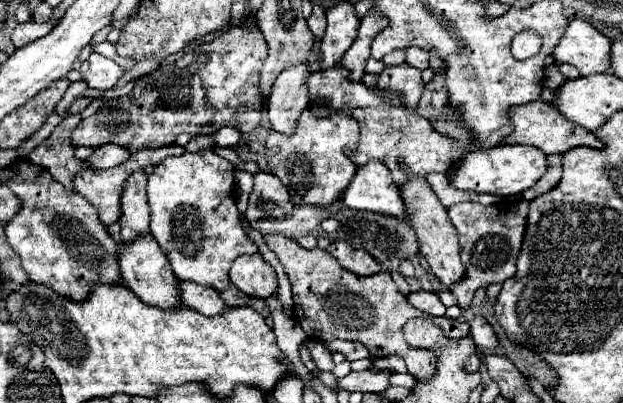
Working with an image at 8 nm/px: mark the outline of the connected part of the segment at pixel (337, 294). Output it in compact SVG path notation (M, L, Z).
M265 235L267 247L277 255L281 261L293 293L295 303L295 319L299 321L301 329L309 337L319 337L321 341L331 339L349 339L363 343L371 355L385 357L385 355L399 355L407 363L407 371L417 381L429 381L437 373L437 355L429 349L413 349L403 339L403 325L413 317L423 317L431 320L437 327L443 329L445 337L449 339L463 339L469 335L469 323L455 321L448 317L427 315L407 303L407 297L397 289L391 279L389 271L381 271L377 275L361 277L347 269L343 269L335 257L331 257L323 249L307 251L295 239L283 235Z

